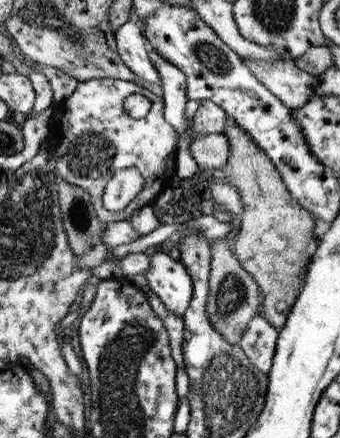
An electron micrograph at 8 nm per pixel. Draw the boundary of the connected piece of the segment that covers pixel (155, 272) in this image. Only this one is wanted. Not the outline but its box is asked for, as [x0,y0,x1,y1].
[144,252,193,317]

